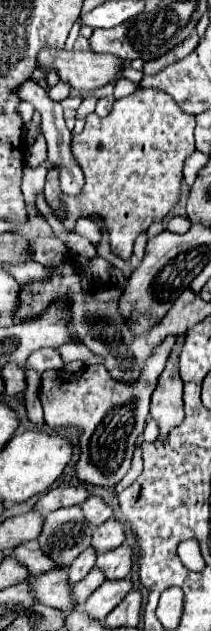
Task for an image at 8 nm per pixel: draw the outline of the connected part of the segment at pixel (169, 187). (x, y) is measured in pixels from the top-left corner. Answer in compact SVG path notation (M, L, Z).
M137 87L133 95L115 101L107 117L91 113L83 133L73 135L71 149L85 175L85 187L75 197L65 195L59 187L59 171L51 165L45 183L47 205L65 211L65 225L91 215L103 219L113 241L111 251L129 261L135 237L145 233L153 221L161 221L179 199L183 163L195 151L193 129L195 117L183 113L167 93Z

